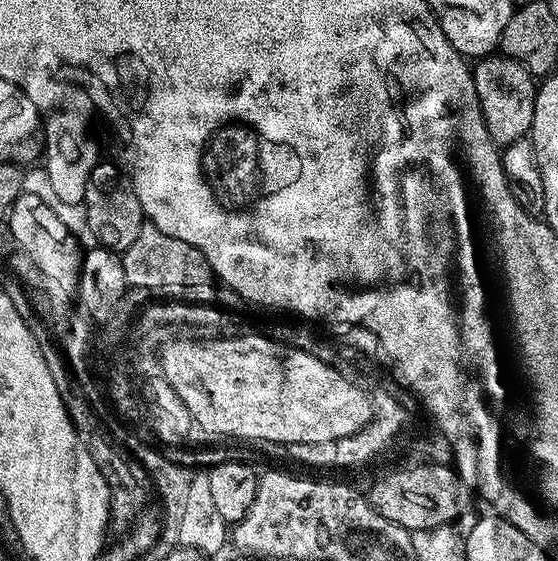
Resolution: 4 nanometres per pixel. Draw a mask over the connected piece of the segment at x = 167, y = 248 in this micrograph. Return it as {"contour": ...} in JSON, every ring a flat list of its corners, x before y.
{"contour":[[149,222,143,223,136,242,132,242,132,246,121,253,121,258,126,283,132,288,202,288,216,280,213,269,199,248,164,234,164,230]]}

